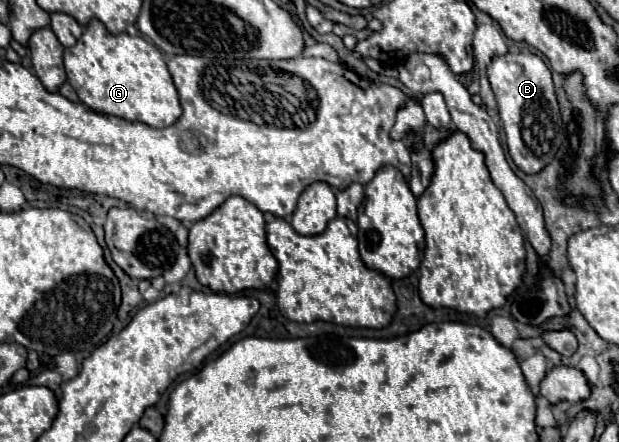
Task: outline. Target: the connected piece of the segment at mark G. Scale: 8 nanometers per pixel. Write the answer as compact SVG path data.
M97 19L85 27L85 31L75 47L65 49L65 71L67 71L69 83L77 91L79 99L93 111L115 115L115 117L121 117L127 121L141 121L151 127L169 127L183 113L179 93L175 91L173 79L169 75L169 69L167 69L167 63L165 63L161 51L139 35L137 37L131 37L127 33L111 35L103 27L103 23L99 23Z

